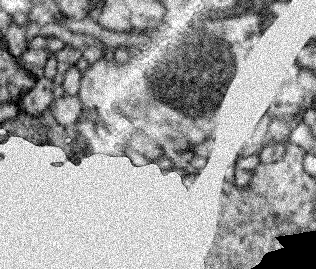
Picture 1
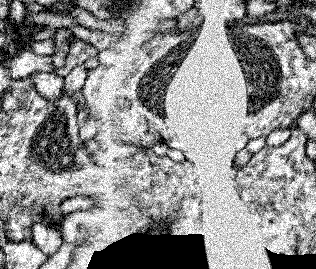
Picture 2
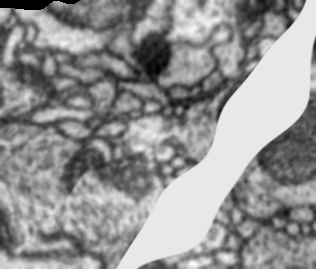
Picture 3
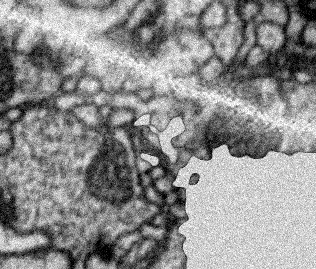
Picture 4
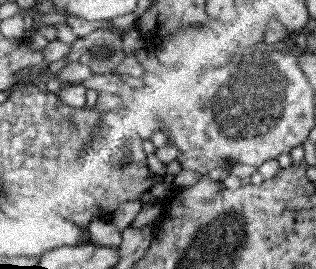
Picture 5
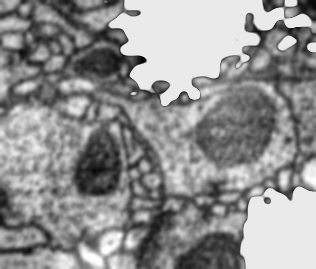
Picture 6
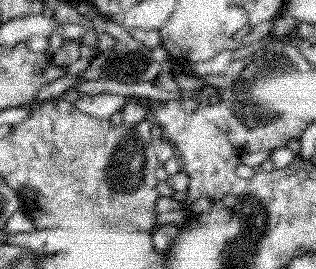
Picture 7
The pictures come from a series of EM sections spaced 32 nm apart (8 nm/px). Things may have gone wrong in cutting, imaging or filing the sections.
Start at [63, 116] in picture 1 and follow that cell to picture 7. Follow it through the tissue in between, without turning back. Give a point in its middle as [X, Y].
[101, 107]

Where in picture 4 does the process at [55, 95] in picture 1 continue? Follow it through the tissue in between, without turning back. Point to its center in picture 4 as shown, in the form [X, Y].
[249, 136]

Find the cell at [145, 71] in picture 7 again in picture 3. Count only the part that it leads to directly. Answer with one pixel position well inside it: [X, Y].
[105, 93]

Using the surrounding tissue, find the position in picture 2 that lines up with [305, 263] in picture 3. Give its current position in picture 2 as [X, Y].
[192, 189]

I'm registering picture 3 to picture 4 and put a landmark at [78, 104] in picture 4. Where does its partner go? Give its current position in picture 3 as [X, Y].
[60, 117]

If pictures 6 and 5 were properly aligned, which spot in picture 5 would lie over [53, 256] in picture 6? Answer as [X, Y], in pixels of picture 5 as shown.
[65, 227]

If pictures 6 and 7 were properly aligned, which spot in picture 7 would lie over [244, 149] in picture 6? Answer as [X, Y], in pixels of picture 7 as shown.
[270, 112]

